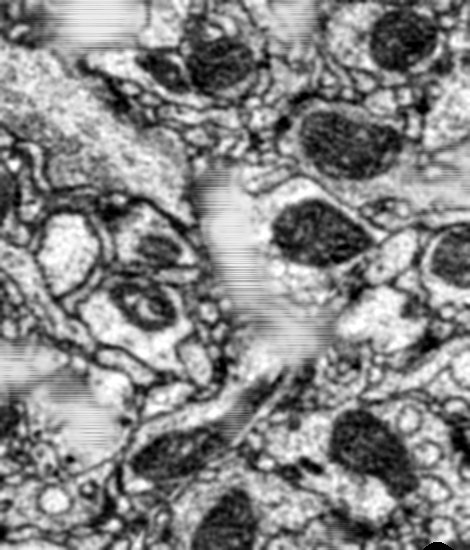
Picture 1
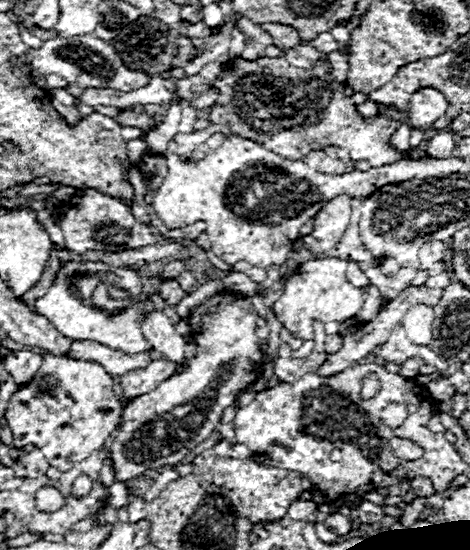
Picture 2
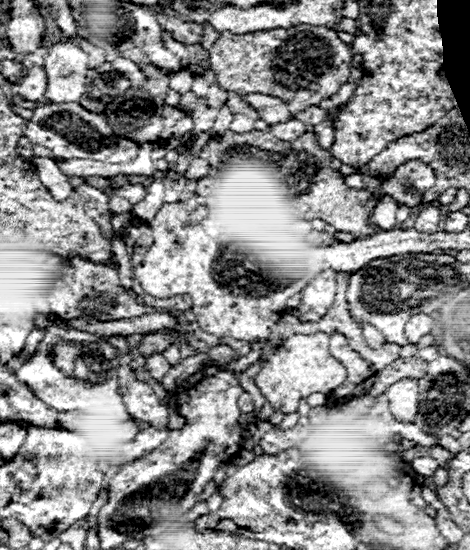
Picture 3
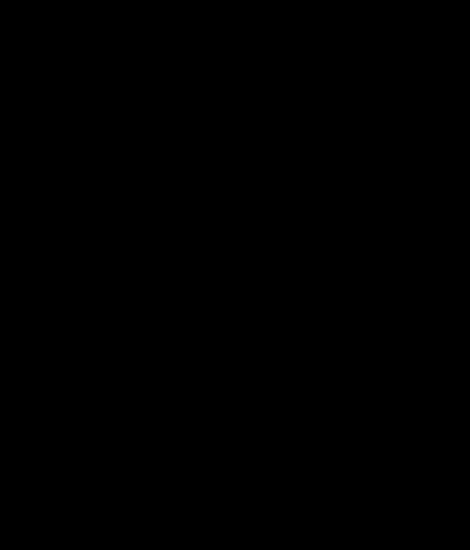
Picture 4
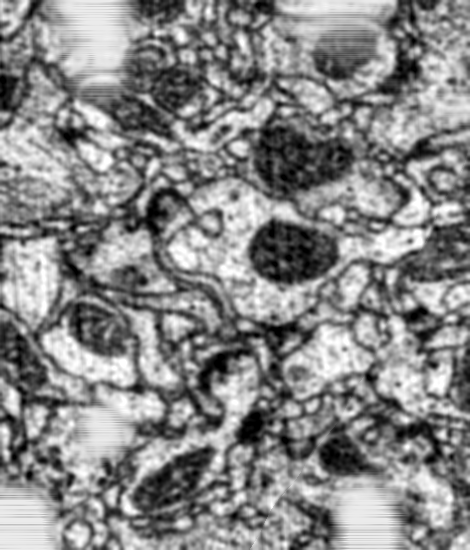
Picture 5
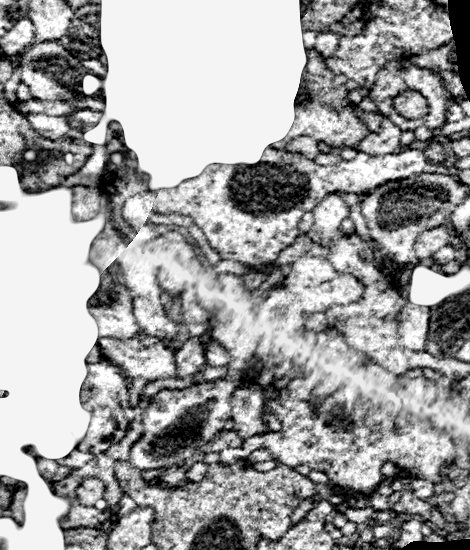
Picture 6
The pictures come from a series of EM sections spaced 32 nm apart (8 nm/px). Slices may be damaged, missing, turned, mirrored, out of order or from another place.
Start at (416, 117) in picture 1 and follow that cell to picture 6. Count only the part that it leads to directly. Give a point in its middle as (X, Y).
(327, 45)

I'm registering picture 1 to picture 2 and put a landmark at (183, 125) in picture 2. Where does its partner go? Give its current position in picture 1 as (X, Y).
(249, 152)

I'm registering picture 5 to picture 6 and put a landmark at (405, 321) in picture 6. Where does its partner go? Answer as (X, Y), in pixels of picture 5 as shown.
(432, 371)

